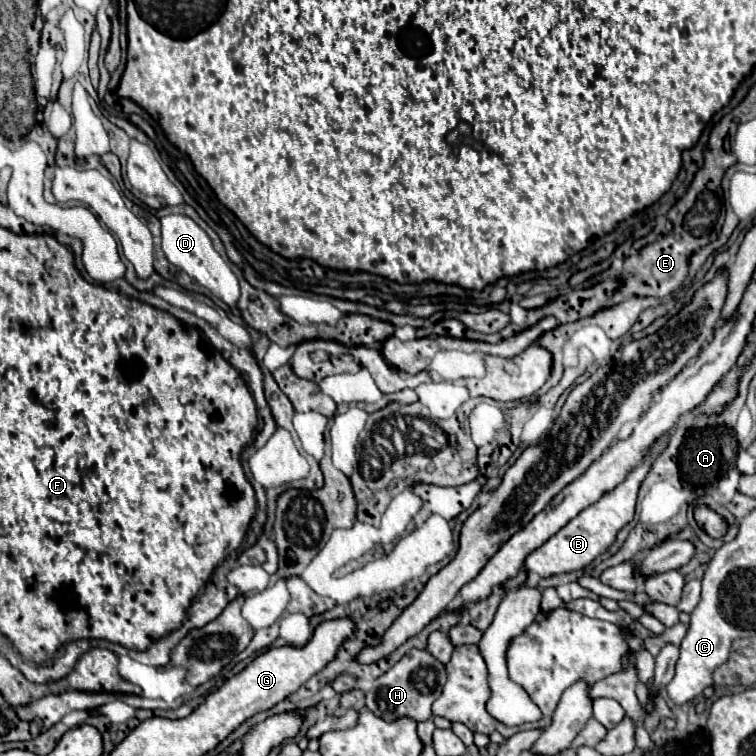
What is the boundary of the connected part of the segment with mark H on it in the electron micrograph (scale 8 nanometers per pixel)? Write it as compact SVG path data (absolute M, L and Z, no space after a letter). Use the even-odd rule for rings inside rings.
M410 650L396 662L386 674L370 684L366 690L366 708L374 712L378 718L392 722L396 718L412 718L416 722L424 722L432 718L430 706L440 696L446 684L446 668L438 660L432 660L426 650Z

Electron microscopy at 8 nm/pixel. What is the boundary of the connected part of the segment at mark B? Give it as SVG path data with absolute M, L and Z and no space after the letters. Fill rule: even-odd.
M666 432L664 436L660 436L644 454L642 464L638 464L632 472L628 472L628 476L624 478L624 482L620 482L614 490L606 492L598 502L590 504L588 508L584 508L578 516L574 516L564 528L560 528L548 542L544 542L540 548L536 548L524 562L524 568L528 572L536 572L542 578L548 576L556 576L556 574L564 574L564 572L574 572L574 570L584 570L586 566L590 566L600 554L604 554L616 540L616 534L634 518L634 506L636 506L636 496L638 496L638 488L642 484L642 480L646 478L652 462L656 460L656 456L666 448L670 440L670 434Z

